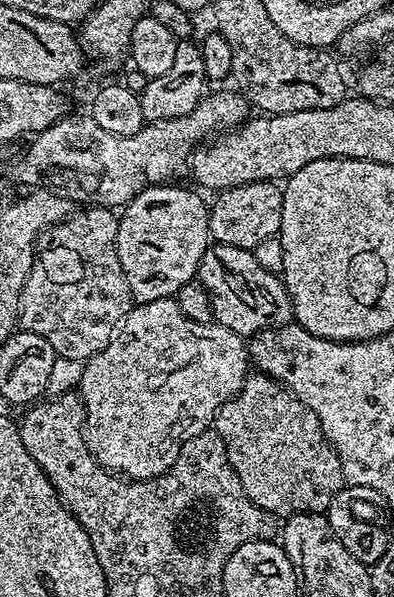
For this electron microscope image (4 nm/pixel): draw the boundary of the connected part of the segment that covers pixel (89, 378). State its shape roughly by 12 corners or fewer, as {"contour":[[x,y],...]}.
{"contour":[[131,305],[82,367],[84,433],[155,478],[248,377],[243,335]]}

